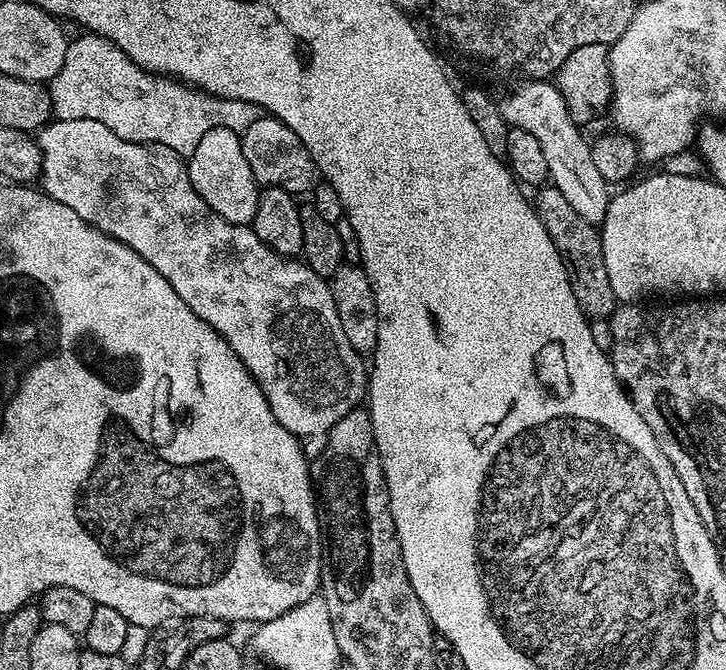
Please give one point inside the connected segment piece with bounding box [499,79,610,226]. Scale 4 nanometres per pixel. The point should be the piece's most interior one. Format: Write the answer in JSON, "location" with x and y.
{"location":[537,105]}

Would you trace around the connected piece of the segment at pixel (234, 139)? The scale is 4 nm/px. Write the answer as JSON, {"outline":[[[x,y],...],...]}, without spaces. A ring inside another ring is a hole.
{"outline":[[[225,128],[210,130],[198,141],[198,146],[194,146],[194,154],[186,157],[186,163],[190,186],[194,186],[198,198],[202,198],[214,214],[231,224],[251,225],[262,188],[254,178],[254,170],[246,163],[246,154],[242,154],[240,133]]]}

